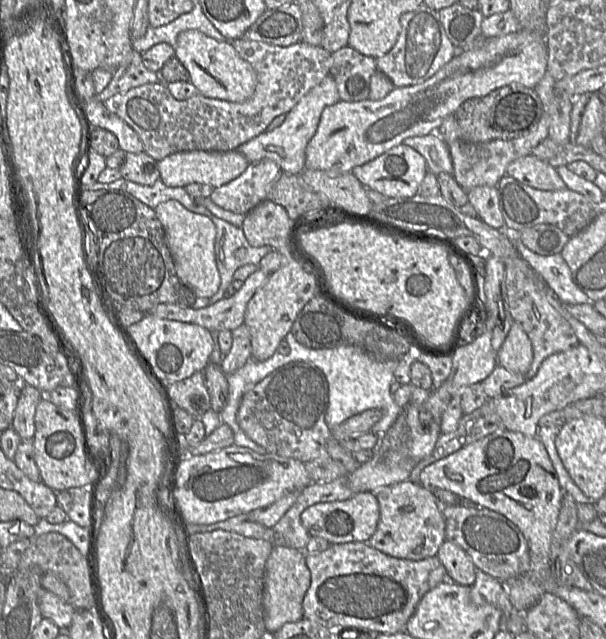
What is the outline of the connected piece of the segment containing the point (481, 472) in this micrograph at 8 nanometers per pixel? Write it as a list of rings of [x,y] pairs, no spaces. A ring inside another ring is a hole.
[[[497,431],[425,467],[420,484],[448,490],[482,508],[502,514],[523,533],[529,549],[527,573],[506,583],[513,608],[525,612],[546,592],[552,535],[558,520],[563,490],[543,443],[515,431]]]

